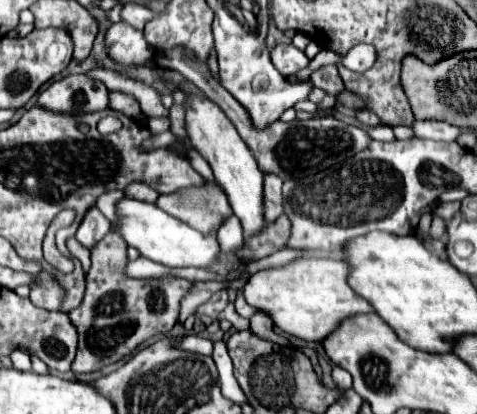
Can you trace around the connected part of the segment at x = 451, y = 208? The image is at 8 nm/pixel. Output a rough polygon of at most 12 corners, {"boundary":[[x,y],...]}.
{"boundary":[[459,201],[437,203],[435,213],[445,221],[459,211]]}

